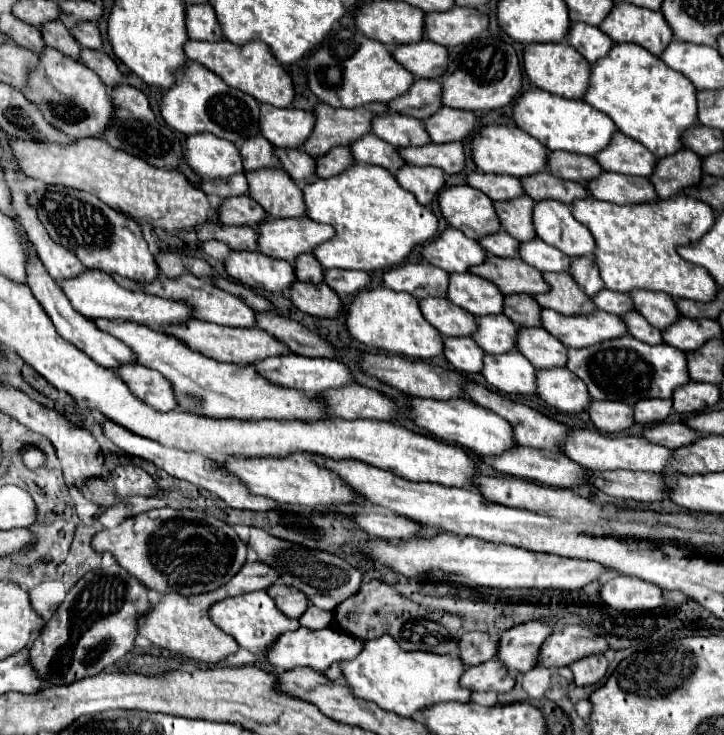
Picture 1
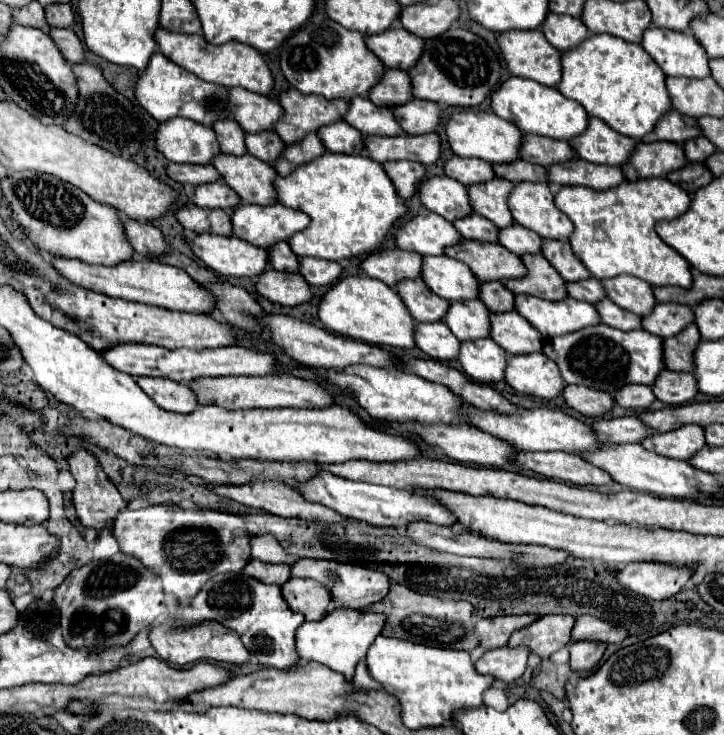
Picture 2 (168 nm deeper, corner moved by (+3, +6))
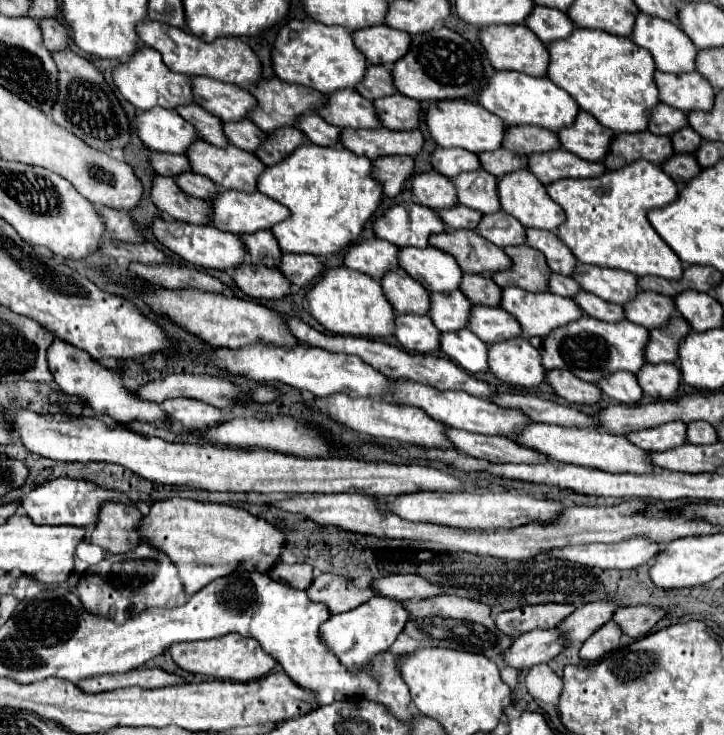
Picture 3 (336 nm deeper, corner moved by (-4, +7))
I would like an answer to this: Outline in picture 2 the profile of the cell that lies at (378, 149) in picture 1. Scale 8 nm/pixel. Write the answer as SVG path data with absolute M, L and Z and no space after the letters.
M344 120L338 124L328 124L318 130L318 136L322 138L324 146L330 152L342 152L342 154L360 154L364 152L362 144L362 132L358 132L354 126L346 124Z

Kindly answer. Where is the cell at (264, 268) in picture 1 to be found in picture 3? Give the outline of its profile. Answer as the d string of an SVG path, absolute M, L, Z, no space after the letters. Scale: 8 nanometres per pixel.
M153 219L153 235L163 247L167 247L169 251L173 251L183 261L187 261L195 267L229 271L245 261L245 247L243 247L241 239L233 233L219 231L211 225L191 225L191 223L183 223L183 221Z

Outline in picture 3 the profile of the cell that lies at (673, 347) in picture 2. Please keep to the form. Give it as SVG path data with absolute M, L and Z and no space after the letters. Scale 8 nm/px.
M673 315L669 327L649 331L649 343L645 347L647 363L675 363L681 339L689 333L689 325L681 315Z

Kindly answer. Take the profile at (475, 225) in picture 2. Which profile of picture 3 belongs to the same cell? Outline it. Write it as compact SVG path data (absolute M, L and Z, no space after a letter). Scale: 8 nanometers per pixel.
M457 203L451 209L439 209L437 213L449 229L477 229L477 223L481 219L479 211L473 211L461 203Z

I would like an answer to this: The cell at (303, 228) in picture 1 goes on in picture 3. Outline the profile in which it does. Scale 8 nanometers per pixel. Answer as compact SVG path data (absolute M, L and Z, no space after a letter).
M219 191L211 201L211 223L221 231L235 235L271 229L289 217L289 209L263 193Z

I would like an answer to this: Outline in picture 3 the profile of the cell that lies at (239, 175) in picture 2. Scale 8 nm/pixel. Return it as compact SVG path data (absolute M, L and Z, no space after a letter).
M197 141L185 155L193 173L209 177L219 187L243 193L257 191L257 177L265 169L261 161L253 159L253 153L239 151L239 147L233 145L213 147L205 141Z

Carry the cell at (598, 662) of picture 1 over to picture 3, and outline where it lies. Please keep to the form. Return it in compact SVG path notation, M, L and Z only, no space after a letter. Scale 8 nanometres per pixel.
M605 623L601 629L597 629L579 649L579 655L581 659L587 659L587 661L597 661L601 659L603 655L607 655L609 651L617 649L619 647L619 641L623 637L623 631L621 627L617 627L617 623Z

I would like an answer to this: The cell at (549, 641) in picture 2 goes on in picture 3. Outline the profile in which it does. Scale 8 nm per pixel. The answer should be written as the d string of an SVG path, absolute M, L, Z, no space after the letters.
M605 599L587 603L579 607L573 615L569 615L561 625L561 633L571 643L583 643L587 637L591 637L601 625L613 619L613 611L617 609L617 603L609 603Z

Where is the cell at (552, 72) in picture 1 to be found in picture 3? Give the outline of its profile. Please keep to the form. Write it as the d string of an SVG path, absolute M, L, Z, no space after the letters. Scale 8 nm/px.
M489 25L479 29L479 41L487 53L489 63L495 69L509 69L509 71L521 71L527 75L541 77L547 73L549 65L549 53L543 41L539 41L525 25Z

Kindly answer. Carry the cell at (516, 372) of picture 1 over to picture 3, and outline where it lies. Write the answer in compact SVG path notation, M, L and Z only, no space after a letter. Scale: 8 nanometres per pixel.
M467 329L453 331L453 333L441 333L439 347L451 361L457 361L457 365L469 373L489 369L487 345L475 333Z

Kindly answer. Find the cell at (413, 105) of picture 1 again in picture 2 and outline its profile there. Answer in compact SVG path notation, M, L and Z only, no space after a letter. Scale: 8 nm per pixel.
M386 70L384 78L370 90L368 98L378 106L398 106L414 98L410 92L410 76L404 70Z

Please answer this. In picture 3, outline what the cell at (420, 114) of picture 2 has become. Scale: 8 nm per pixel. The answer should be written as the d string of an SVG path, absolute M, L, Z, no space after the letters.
M389 95L387 99L373 101L377 107L377 117L381 119L381 125L387 129L397 131L409 131L415 129L419 123L419 103L405 97L405 95Z

